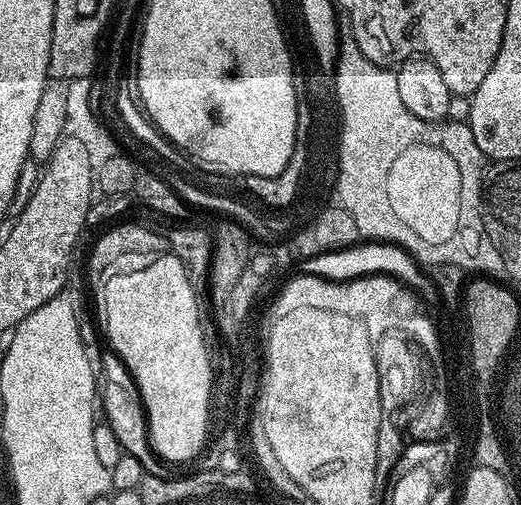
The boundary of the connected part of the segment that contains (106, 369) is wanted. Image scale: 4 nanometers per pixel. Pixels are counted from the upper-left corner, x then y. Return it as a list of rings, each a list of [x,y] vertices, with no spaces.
[[[106,352],[101,362],[98,362],[96,386],[100,391],[100,414],[104,417],[104,425],[112,428],[116,440],[120,440],[125,453],[136,456],[140,460],[146,474],[162,478],[177,478],[189,475],[192,470],[190,462],[171,460],[169,456],[160,456],[150,445],[150,421],[146,418],[146,406],[138,395],[138,385],[128,372],[126,365],[119,360],[118,355]]]

